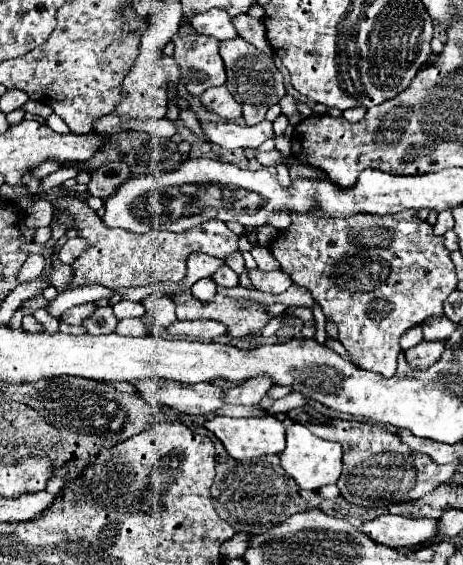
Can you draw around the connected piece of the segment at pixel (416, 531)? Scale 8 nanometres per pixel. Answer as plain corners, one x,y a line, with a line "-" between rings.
381,515
359,527
369,539
391,549
421,545
437,535
435,519
409,519
401,515

